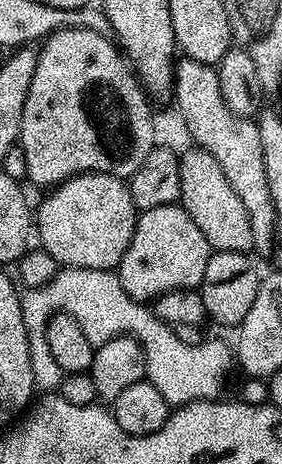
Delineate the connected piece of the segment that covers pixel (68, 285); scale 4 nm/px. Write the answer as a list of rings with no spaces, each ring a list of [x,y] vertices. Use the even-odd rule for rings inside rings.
[[[66,267],[60,268],[59,272],[55,274],[55,278],[52,279],[45,287],[40,289],[27,289],[22,294],[21,300],[23,302],[23,318],[25,319],[25,327],[29,330],[29,336],[31,339],[31,363],[36,367],[42,367],[44,364],[51,365],[53,361],[53,355],[49,352],[49,343],[47,342],[47,322],[50,321],[52,315],[57,312],[71,313],[73,319],[77,319],[77,323],[81,323],[81,331],[85,331],[85,339],[89,339],[94,345],[101,346],[109,339],[114,337],[135,337],[143,344],[143,350],[145,351],[145,363],[147,364],[147,376],[146,380],[153,383],[153,387],[157,387],[157,391],[161,391],[161,395],[165,395],[168,405],[172,407],[178,407],[181,405],[188,405],[190,401],[209,401],[220,396],[219,393],[223,389],[223,380],[227,377],[227,372],[230,371],[231,365],[233,369],[233,349],[230,344],[227,345],[223,341],[211,341],[211,339],[205,339],[197,347],[189,347],[181,339],[177,339],[174,328],[165,324],[161,319],[157,319],[154,308],[148,307],[142,301],[134,301],[133,298],[125,291],[125,287],[121,287],[119,282],[118,272],[109,269],[69,269]]]

